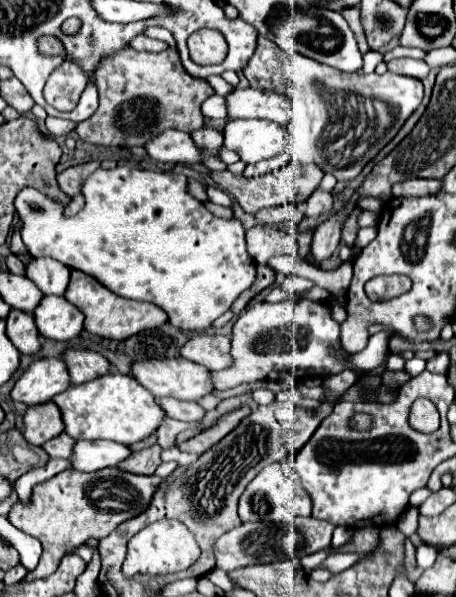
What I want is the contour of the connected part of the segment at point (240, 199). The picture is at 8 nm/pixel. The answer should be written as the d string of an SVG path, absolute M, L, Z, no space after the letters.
M292 160L288 166L272 172L272 174L266 174L266 176L258 176L258 178L244 178L244 176L236 176L228 170L224 172L212 172L210 174L214 184L224 190L226 194L230 194L240 206L244 212L248 214L256 214L260 208L270 208L270 206L280 206L280 204L290 204L290 202L304 202L308 200L308 196L316 190L318 182L322 180L324 172L314 166L314 164L300 164L296 160Z

